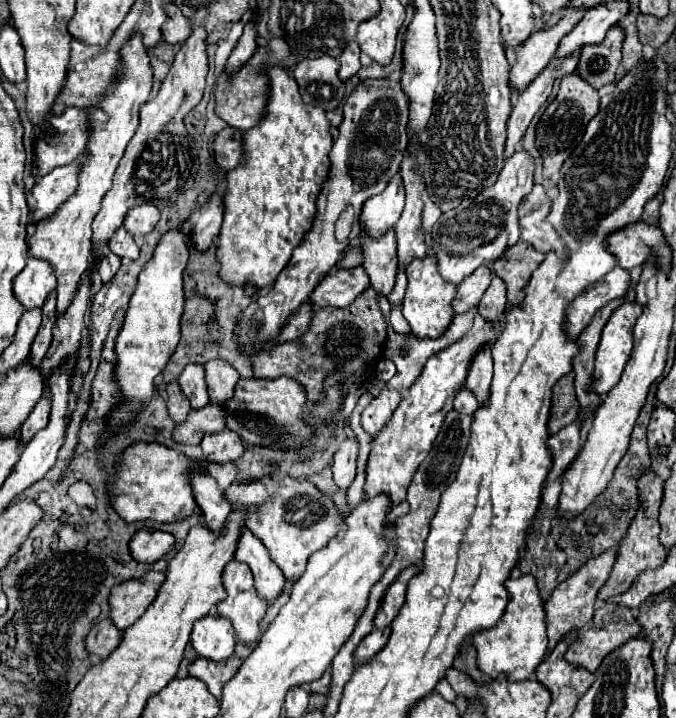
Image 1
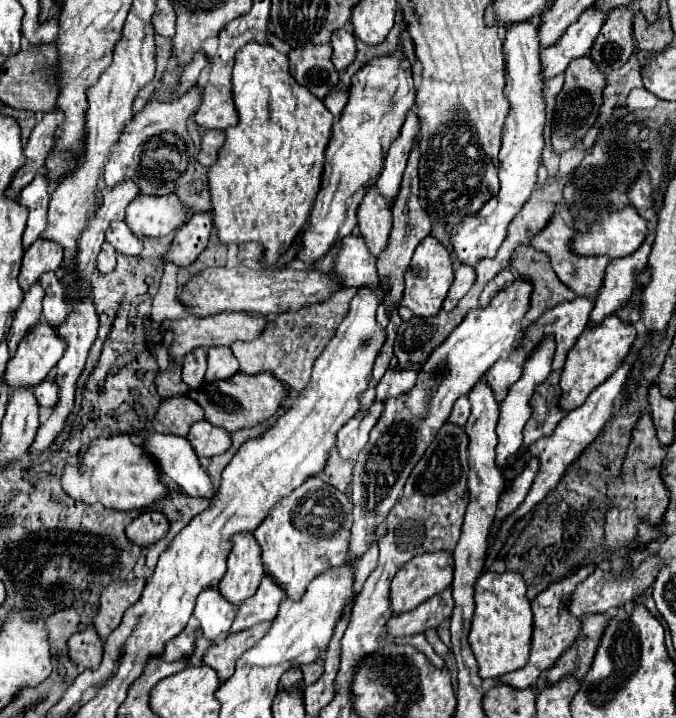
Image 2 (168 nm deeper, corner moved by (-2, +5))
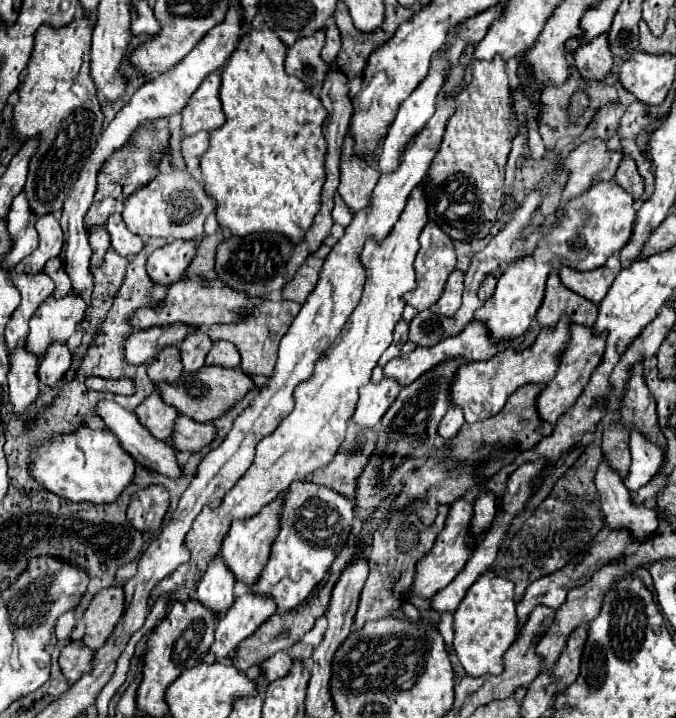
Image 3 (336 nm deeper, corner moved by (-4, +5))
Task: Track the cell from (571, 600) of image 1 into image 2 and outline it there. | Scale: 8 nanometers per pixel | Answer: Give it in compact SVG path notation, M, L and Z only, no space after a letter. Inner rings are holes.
M585 565L581 569L577 569L577 573L573 573L571 577L567 579L561 579L559 583L553 583L549 585L543 593L539 593L533 601L531 601L531 611L533 611L533 639L531 639L531 657L527 661L527 665L523 669L517 669L517 671L511 671L503 677L497 677L495 683L503 683L503 685L509 685L513 689L527 689L527 687L533 687L539 679L539 675L547 669L551 669L555 665L555 661L573 645L575 637L579 635L579 625L581 625L581 619L577 617L571 617L571 613L567 611L567 605L569 605L569 599L571 599L571 593L575 589L575 585L579 585L591 571L595 569L595 565Z

